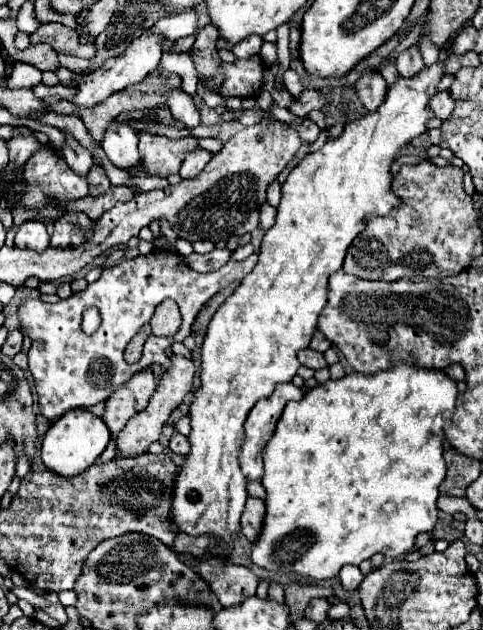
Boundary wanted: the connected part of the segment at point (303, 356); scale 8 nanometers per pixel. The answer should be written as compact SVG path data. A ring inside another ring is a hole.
M312 348L300 350L300 352L298 352L298 360L300 360L302 366L312 368L312 370L318 370L318 368L326 368L326 366L328 366L324 354L322 354L322 352L316 352L316 350L312 350Z

